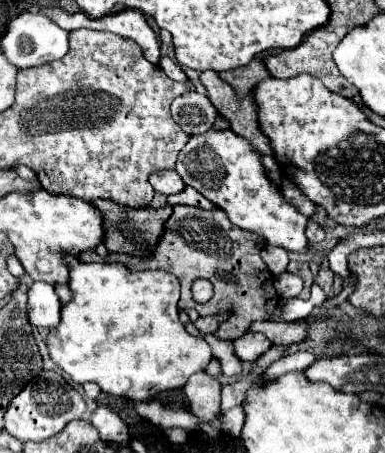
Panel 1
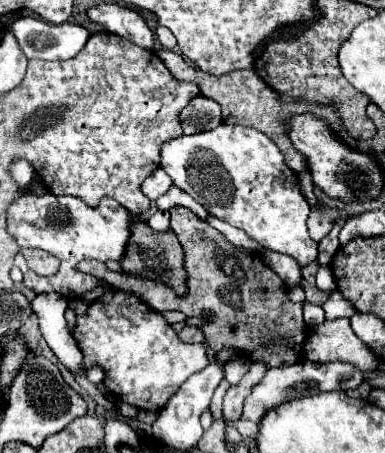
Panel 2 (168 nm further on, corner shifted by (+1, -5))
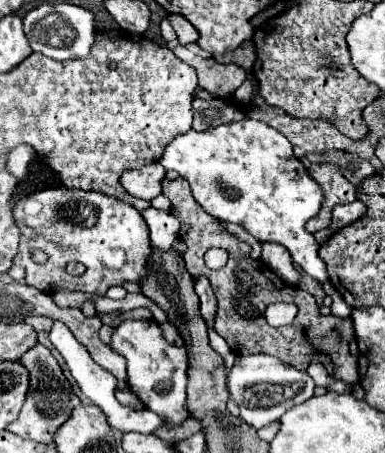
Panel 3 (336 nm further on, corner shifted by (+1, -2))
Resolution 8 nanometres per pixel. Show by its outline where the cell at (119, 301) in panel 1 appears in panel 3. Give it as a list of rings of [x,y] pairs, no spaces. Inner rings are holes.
[[[124,321],[114,329],[112,349],[126,357],[128,361],[128,385],[130,391],[160,417],[164,417],[166,427],[182,425],[188,419],[186,411],[186,369],[188,355],[186,349],[166,343],[162,331],[154,321]]]

